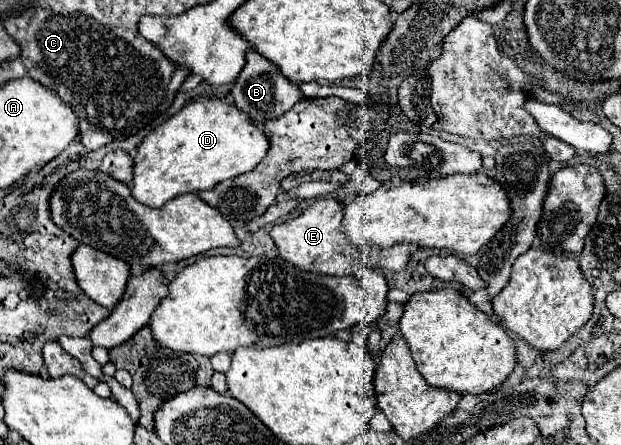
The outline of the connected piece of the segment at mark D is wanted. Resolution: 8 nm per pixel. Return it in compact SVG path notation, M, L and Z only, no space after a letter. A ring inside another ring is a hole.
M205 98L187 102L177 114L147 134L137 150L133 198L149 208L161 208L185 192L211 190L221 180L253 170L265 158L269 138L235 104Z

